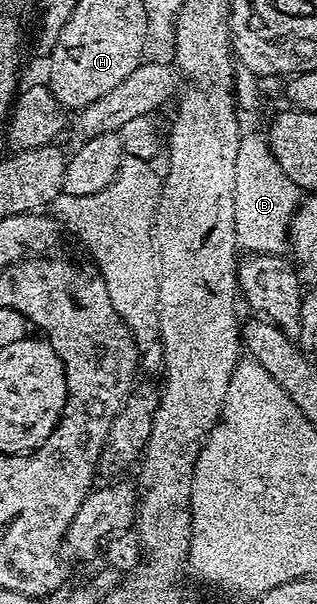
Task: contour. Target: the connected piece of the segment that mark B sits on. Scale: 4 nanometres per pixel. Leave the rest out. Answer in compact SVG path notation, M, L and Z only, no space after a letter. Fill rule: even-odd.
M243 133L238 140L234 231L238 237L239 247L243 251L252 254L277 254L282 250L281 246L287 245L290 219L294 217L294 212L298 209L300 201L300 187L282 171L282 166L274 157L271 143L265 137L263 138L258 134Z

